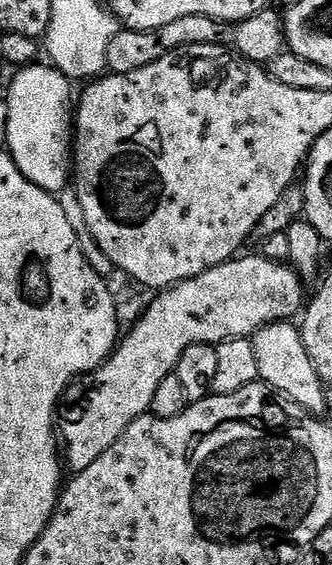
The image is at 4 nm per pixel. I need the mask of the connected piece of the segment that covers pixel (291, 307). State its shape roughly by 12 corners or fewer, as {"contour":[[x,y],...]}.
{"contour":[[242,256],[161,290],[56,418],[77,475],[150,413],[188,347],[303,312]]}

